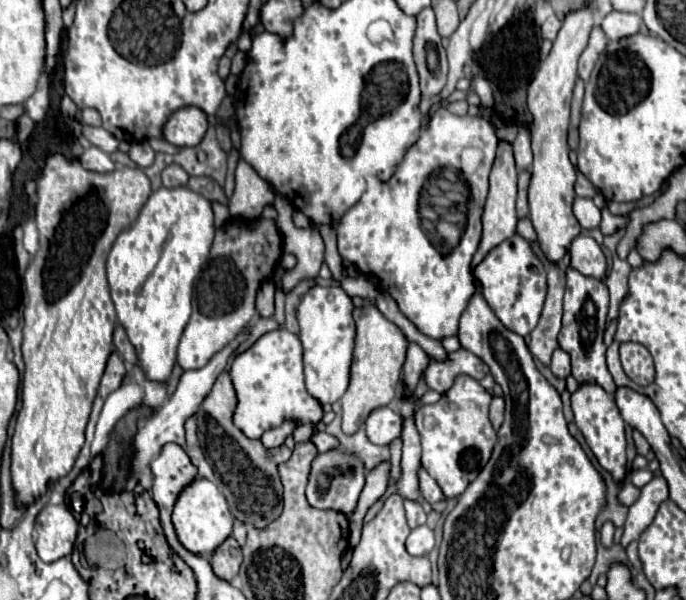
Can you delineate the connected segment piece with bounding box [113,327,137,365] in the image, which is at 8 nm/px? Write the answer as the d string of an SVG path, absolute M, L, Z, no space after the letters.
M117 327L117 329L115 329L113 343L115 343L115 349L117 349L117 353L121 355L123 361L127 361L127 363L131 363L131 365L137 365L137 353L135 353L135 347L133 347L131 341L127 339L123 327Z

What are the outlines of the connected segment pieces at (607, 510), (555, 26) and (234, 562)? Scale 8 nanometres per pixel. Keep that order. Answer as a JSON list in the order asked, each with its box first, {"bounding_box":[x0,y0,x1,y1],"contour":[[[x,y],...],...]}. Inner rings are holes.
[{"bounding_box":[569,423,627,529],"contour":[[[573,423],[569,425],[569,431],[571,431],[571,435],[579,441],[579,445],[581,445],[595,468],[600,472],[603,477],[603,481],[605,481],[607,495],[605,495],[605,507],[603,507],[603,509],[599,511],[599,515],[597,515],[597,523],[595,523],[595,525],[597,525],[597,529],[599,529],[605,521],[613,521],[613,525],[615,525],[615,527],[623,527],[625,517],[627,517],[627,507],[623,507],[623,505],[619,505],[619,503],[617,503],[617,491],[621,489],[621,485],[619,485],[619,483],[615,483],[615,481],[611,479],[609,472],[600,467],[597,459],[589,449],[583,435],[579,433],[579,429],[577,429]]]},{"bounding_box":[541,15,561,41],"contour":[[[551,15],[551,17],[543,23],[541,33],[543,33],[543,37],[545,37],[545,39],[551,39],[551,41],[553,41],[559,29],[561,29],[561,21],[559,21],[555,15]]]},{"bounding_box":[211,537,241,581],"contour":[[[227,537],[211,555],[211,567],[215,575],[227,581],[231,581],[237,575],[239,563],[241,563],[241,547],[233,537]]]}]

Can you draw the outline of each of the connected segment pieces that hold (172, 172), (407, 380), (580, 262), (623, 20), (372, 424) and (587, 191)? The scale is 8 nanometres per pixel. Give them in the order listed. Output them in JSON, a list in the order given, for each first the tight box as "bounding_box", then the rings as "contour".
[{"bounding_box":[163,165,189,187],"contour":[[[171,165],[163,171],[163,187],[183,187],[187,185],[189,175],[179,167],[179,165]]]},{"bounding_box":[403,343,429,397],"contour":[[[411,343],[407,349],[407,361],[403,365],[403,387],[405,387],[405,397],[411,397],[415,393],[415,387],[423,375],[423,371],[429,365],[427,353],[417,345]]]},{"bounding_box":[571,235,607,279],"contour":[[[579,235],[571,243],[571,267],[583,275],[603,279],[607,271],[607,259],[595,239]]]},{"bounding_box":[601,11,641,41],"contour":[[[611,11],[607,17],[601,21],[601,29],[609,41],[623,39],[627,35],[639,33],[641,17],[635,13],[621,13],[621,11]]]},{"bounding_box":[365,407,401,445],"contour":[[[379,407],[373,409],[371,415],[365,421],[367,427],[367,437],[375,445],[389,445],[393,439],[401,435],[401,415],[389,407]]]},{"bounding_box":[575,169,597,197],"contour":[[[577,169],[577,181],[575,181],[575,195],[577,197],[593,197],[597,191],[591,185],[591,181]]]}]

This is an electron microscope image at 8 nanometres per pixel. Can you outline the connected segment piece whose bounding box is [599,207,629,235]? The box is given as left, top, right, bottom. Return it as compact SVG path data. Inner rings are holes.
M603 207L603 209L601 209L601 213L603 213L603 219L601 219L599 229L601 229L601 233L603 233L603 235L613 235L615 231L623 229L623 227L629 223L629 217L613 215L613 213L609 213L609 209L607 209L607 207Z

